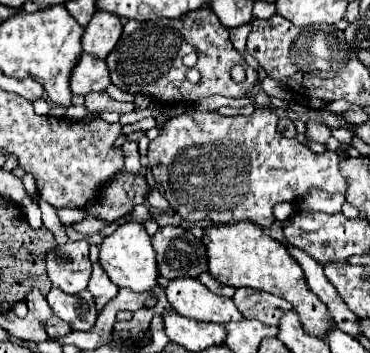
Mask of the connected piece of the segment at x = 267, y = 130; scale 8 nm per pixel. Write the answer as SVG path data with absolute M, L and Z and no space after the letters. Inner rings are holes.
M256 107L250 117L222 117L216 111L172 117L148 147L156 189L184 221L252 221L262 229L274 223L272 207L276 203L298 203L312 187L344 193L346 179L338 169L338 155L334 151L312 153L298 139L280 135L276 123L276 113L264 107Z

